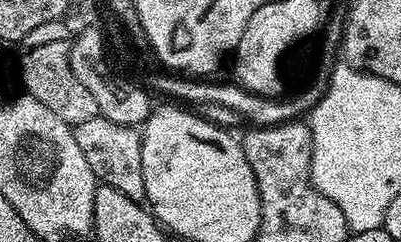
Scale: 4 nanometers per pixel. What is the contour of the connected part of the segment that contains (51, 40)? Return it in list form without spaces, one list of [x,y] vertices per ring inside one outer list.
[[[63,20],[42,23],[42,27],[34,27],[30,35],[26,35],[18,42],[20,49],[20,77],[24,80],[23,92],[27,96],[38,99],[58,119],[62,119],[67,125],[75,127],[78,123],[86,123],[86,119],[94,119],[100,116],[98,103],[94,103],[94,95],[74,71],[70,71],[70,47],[72,37],[64,26]]]

